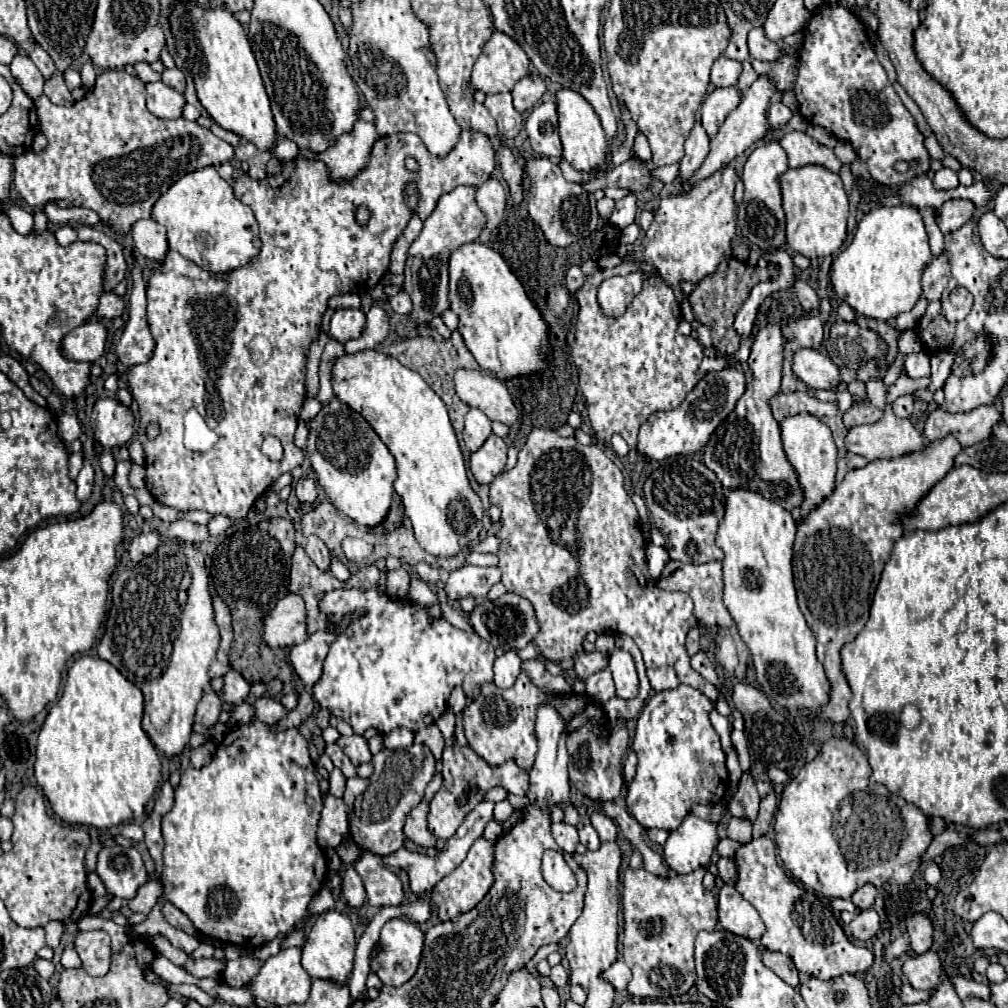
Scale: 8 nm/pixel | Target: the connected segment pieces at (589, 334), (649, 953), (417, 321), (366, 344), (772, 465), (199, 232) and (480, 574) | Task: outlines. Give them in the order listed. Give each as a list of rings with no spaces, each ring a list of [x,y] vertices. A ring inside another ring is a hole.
[[[623,261],[615,269],[599,269],[585,277],[585,283],[575,297],[579,303],[579,317],[571,357],[579,371],[579,389],[587,403],[589,421],[599,439],[609,441],[613,433],[619,433],[629,447],[635,449],[635,437],[647,417],[659,409],[675,409],[697,385],[703,347],[695,337],[677,333],[681,307],[677,305],[671,287],[663,285],[663,281],[653,275],[651,267],[643,263]],[[635,269],[645,271],[647,285],[621,317],[605,315],[597,301],[599,285],[609,277],[627,275]]]
[[[627,867],[623,873],[623,961],[631,967],[633,979],[627,985],[627,991],[637,997],[677,997],[687,993],[695,981],[695,959],[693,959],[693,945],[695,937],[703,929],[715,929],[717,927],[717,901],[711,891],[703,887],[703,875],[705,867],[699,867],[697,871],[689,875],[677,875],[669,873],[667,877],[653,875],[645,869],[631,869]]]
[[[455,187],[453,191],[445,193],[431,217],[423,223],[423,231],[419,237],[413,241],[409,249],[409,257],[405,263],[405,283],[403,289],[409,293],[413,301],[413,311],[409,313],[409,323],[417,327],[429,327],[433,317],[441,317],[449,309],[449,299],[447,299],[447,263],[451,249],[471,243],[479,237],[483,229],[483,213],[479,211],[475,203],[475,189],[473,187]]]
[[[379,299],[371,305],[367,311],[367,329],[365,335],[360,338],[349,340],[345,346],[345,353],[355,353],[365,349],[373,349],[379,345],[389,334],[390,325],[387,311],[385,311],[385,299]]]
[[[779,321],[767,323],[755,337],[749,355],[749,369],[753,373],[753,381],[747,387],[745,395],[737,401],[733,413],[719,425],[719,429],[711,435],[705,451],[703,463],[715,471],[723,487],[745,487],[763,493],[767,499],[779,503],[783,509],[791,511],[803,503],[803,487],[797,479],[793,465],[787,461],[787,455],[781,445],[779,423],[773,419],[767,401],[779,393],[781,371],[783,371],[783,353],[785,343],[789,339],[783,335],[783,325]]]
[[[215,167],[197,169],[175,181],[153,205],[151,217],[165,225],[169,249],[211,273],[247,265],[259,253],[259,231],[253,211],[235,199],[231,185],[219,177]]]
[[[463,565],[461,569],[453,571],[445,581],[445,591],[451,599],[463,599],[467,595],[485,597],[489,589],[501,581],[499,567],[477,567],[477,565]]]

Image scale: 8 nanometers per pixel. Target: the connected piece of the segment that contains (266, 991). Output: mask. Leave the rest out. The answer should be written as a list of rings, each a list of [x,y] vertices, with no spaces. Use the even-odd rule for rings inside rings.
[[[281,949],[269,957],[251,983],[255,997],[277,1007],[289,1003],[305,1003],[309,997],[311,977],[301,967],[301,949]]]

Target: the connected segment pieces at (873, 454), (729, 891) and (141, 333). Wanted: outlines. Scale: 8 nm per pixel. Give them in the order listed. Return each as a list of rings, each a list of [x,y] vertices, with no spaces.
[[[889,399],[885,405],[883,421],[877,421],[875,425],[853,427],[845,437],[845,451],[861,455],[867,461],[899,457],[911,451],[919,451],[923,445],[923,435],[913,427],[909,419],[899,419],[891,411]]]
[[[723,885],[719,891],[719,923],[725,931],[745,939],[761,939],[765,925],[755,907],[745,901],[733,885]]]
[[[133,259],[131,269],[131,293],[129,293],[129,319],[125,331],[117,343],[115,355],[125,367],[133,367],[139,363],[147,363],[153,355],[155,341],[149,333],[149,325],[145,319],[145,281],[141,275],[141,265]]]

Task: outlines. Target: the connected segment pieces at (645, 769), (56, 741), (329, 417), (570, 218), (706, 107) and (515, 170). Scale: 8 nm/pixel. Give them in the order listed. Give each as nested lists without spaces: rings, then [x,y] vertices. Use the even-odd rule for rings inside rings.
[[[679,685],[679,689],[663,691],[653,695],[643,713],[637,719],[637,731],[633,737],[633,749],[637,751],[639,765],[637,765],[637,775],[633,781],[627,785],[627,809],[629,813],[645,827],[645,829],[665,829],[673,831],[681,825],[683,817],[689,813],[691,805],[701,803],[701,805],[713,805],[719,803],[729,787],[729,775],[725,767],[725,753],[721,749],[717,731],[713,729],[709,721],[709,713],[715,709],[709,697],[705,697],[701,691],[689,687],[689,685]]]
[[[81,655],[67,671],[63,695],[39,731],[35,779],[51,803],[51,809],[67,823],[93,825],[97,829],[109,829],[113,825],[139,819],[145,811],[145,803],[155,793],[161,779],[161,759],[141,727],[143,719],[143,693],[131,681],[127,681],[109,661]]]
[[[337,399],[325,403],[309,427],[305,453],[309,455],[319,477],[317,481],[325,489],[329,501],[359,525],[379,525],[391,507],[393,481],[397,477],[395,459],[385,443],[357,411]]]
[[[537,157],[527,161],[525,173],[531,181],[529,189],[529,217],[543,229],[547,241],[557,247],[567,247],[583,237],[587,237],[591,231],[597,227],[597,207],[595,207],[595,195],[587,193],[583,185],[569,183],[563,173],[559,163],[551,161],[549,157]]]
[[[737,87],[713,89],[707,95],[701,107],[701,123],[709,137],[713,137],[719,131],[719,127],[723,125],[727,115],[739,105],[739,101],[741,101],[741,93]]]
[[[501,147],[497,151],[497,159],[499,159],[499,167],[501,167],[503,179],[507,181],[509,189],[519,191],[519,201],[521,201],[523,199],[523,191],[521,191],[521,175],[523,175],[523,169],[519,167],[519,163],[515,161],[513,153],[507,147]]]

